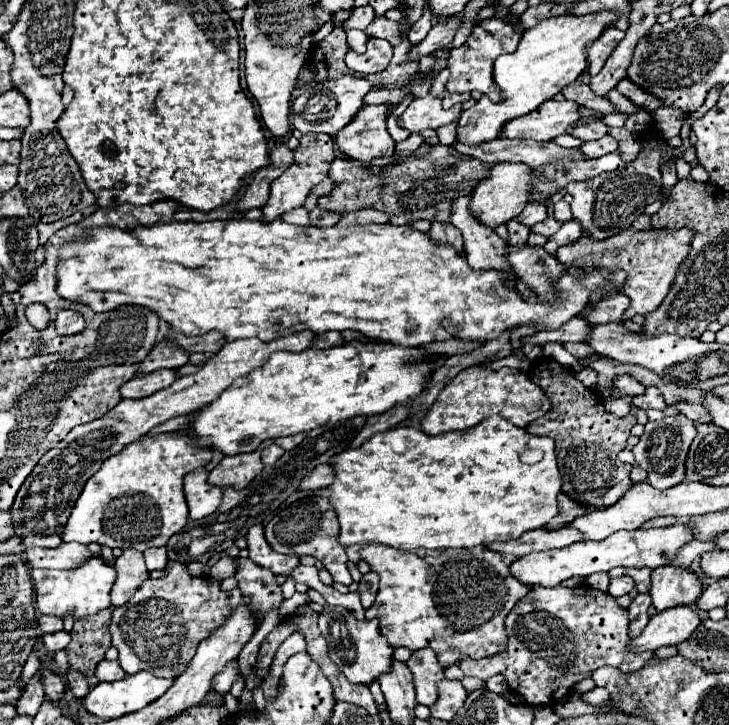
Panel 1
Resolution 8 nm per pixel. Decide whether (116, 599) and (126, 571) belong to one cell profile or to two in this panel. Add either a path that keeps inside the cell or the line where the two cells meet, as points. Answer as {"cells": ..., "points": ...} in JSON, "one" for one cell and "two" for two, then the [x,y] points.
{"cells":"one","points":[[122,585]]}

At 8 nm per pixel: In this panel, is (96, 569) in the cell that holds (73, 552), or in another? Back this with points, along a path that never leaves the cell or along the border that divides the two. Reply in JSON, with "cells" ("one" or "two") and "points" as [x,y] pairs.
{"cells":"two","points":[[31,570],[61,569],[69,571],[77,569],[79,568],[79,566],[85,565],[85,562],[88,562],[89,560],[95,558],[103,559]]}

